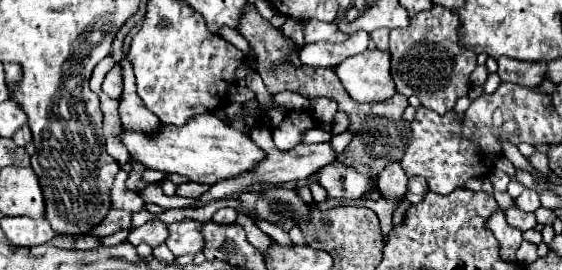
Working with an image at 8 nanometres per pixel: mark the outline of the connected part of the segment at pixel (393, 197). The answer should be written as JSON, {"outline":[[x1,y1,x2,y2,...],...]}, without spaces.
{"outline":[[389,163,385,171,379,177,379,191,383,193,383,199,399,203,407,189,407,175,401,169,399,163]]}

